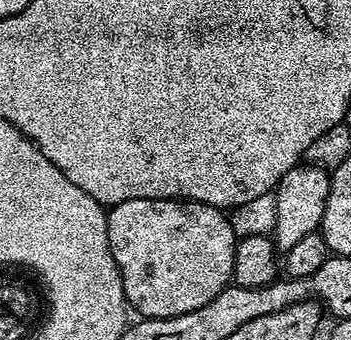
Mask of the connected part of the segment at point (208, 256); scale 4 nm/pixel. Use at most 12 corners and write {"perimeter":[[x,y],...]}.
{"perimeter":[[219,206],[111,207],[124,301],[182,316],[232,282],[237,237]]}

